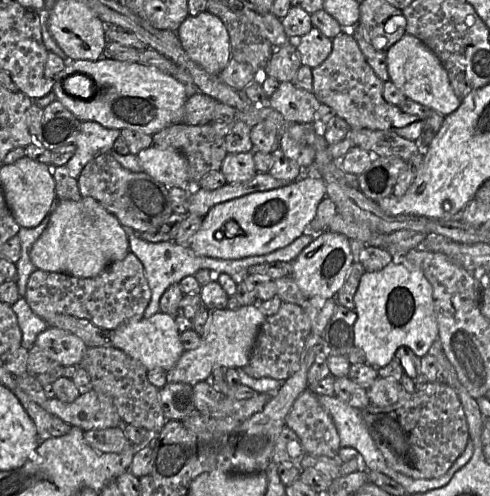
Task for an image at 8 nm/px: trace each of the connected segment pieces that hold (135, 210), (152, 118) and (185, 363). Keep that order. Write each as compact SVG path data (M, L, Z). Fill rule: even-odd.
M102 153L89 161L77 178L80 194L99 202L117 217L124 227L145 232L159 226L173 214L169 188L145 172L132 172L122 167L110 153Z
M105 57L95 61L69 60L64 69L56 75L52 92L54 92L57 101L61 102L80 121L95 121L106 128L132 129L149 135L153 135L169 125L182 123L184 105L188 99L187 89L184 84L157 67ZM74 73L80 73L89 78L96 86L101 88L100 91L89 99L73 96L77 94L70 95L65 90L65 80Z
M258 304L240 306L235 310L225 308L212 311L208 318L208 330L201 336L199 346L184 351L175 366L167 372L167 382L193 386L206 381L216 368L244 368L249 362L256 336L265 318Z

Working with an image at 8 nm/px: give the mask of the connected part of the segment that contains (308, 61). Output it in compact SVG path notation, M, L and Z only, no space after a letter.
M318 28L312 29L295 40L302 65L312 69L322 64L332 51L332 39L325 36Z

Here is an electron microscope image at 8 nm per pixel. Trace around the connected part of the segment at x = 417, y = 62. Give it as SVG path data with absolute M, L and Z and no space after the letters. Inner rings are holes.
M406 33L386 51L386 55L390 80L407 98L444 116L453 113L459 108L462 100L455 94L446 69L436 54L420 39Z

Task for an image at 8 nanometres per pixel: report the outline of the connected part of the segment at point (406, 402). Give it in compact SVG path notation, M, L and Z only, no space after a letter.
M428 382L414 393L404 391L393 405L379 407L370 403L361 412L370 435L390 467L414 479L432 479L444 475L463 453L470 438L461 400L445 382Z

